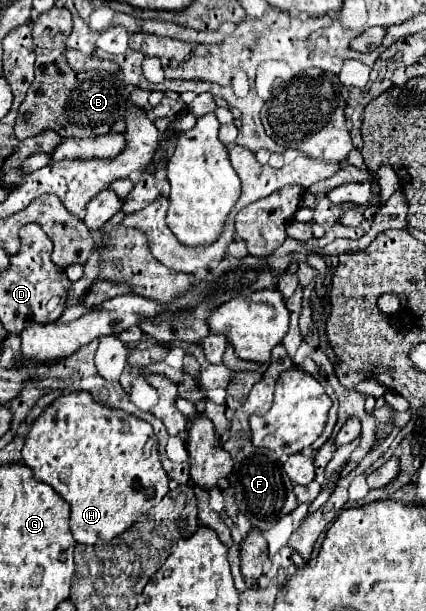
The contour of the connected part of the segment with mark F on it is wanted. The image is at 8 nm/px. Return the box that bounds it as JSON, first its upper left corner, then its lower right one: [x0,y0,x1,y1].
[222,345,298,531]

